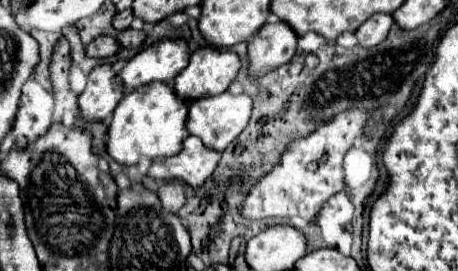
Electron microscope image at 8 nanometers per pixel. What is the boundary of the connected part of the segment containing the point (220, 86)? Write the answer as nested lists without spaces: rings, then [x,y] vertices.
[[[219,47],[197,49],[189,65],[175,77],[175,93],[183,101],[195,101],[223,93],[241,69],[239,55]]]

